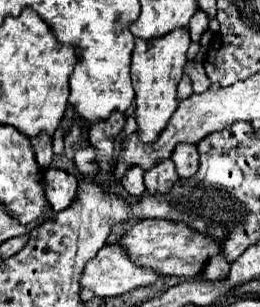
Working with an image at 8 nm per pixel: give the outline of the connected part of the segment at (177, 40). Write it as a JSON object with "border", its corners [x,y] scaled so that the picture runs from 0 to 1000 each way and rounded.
{"border":[[[658,107],[650,121],[619,121],[619,134],[527,134],[512,160],[504,199],[504,251],[519,290],[519,394],[527,394],[527,440],[550,466],[604,459],[612,433],[635,420],[650,381],[673,368],[688,322],[681,322],[681,277],[704,244],[704,218],[719,205],[719,153],[735,127],[727,107]]]}

